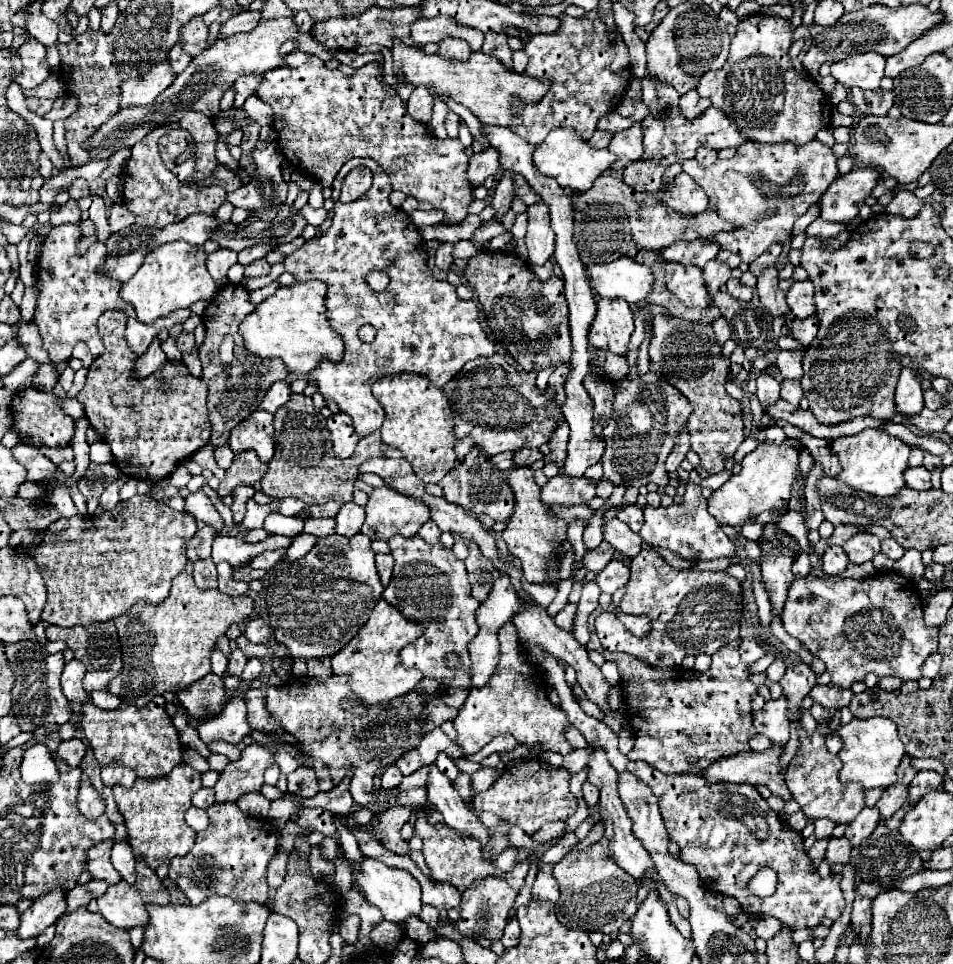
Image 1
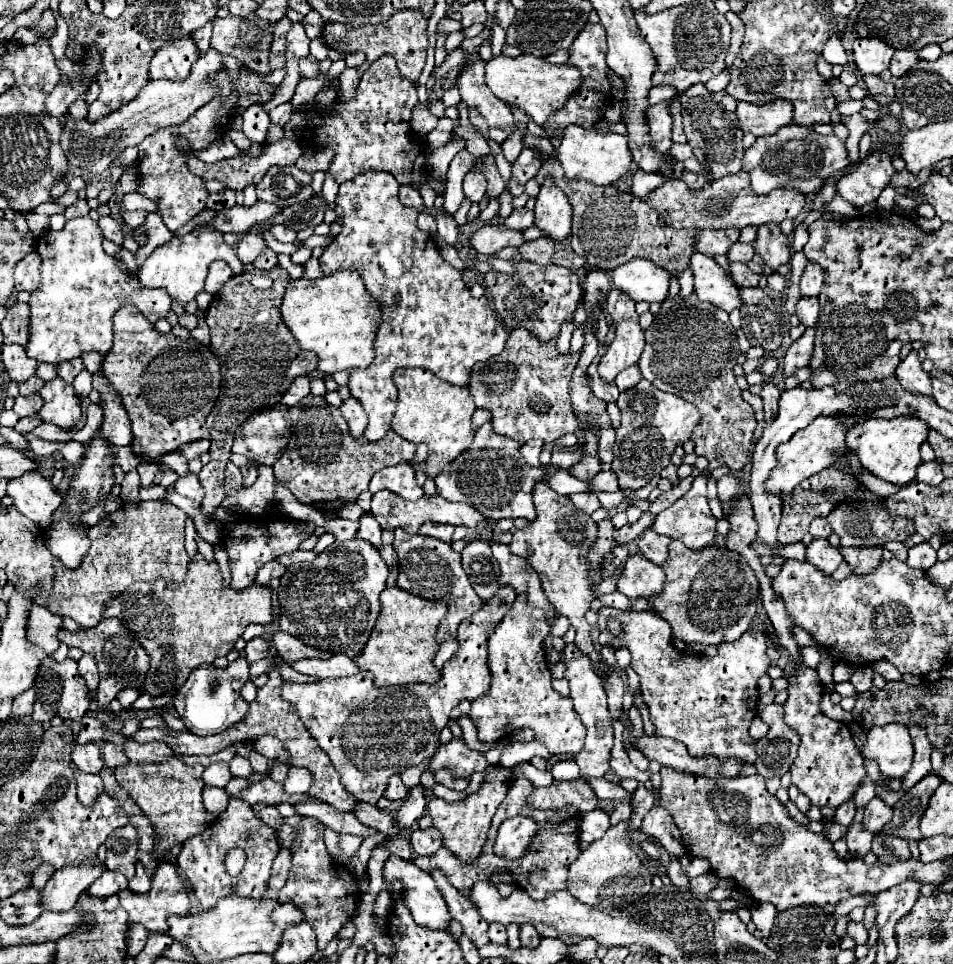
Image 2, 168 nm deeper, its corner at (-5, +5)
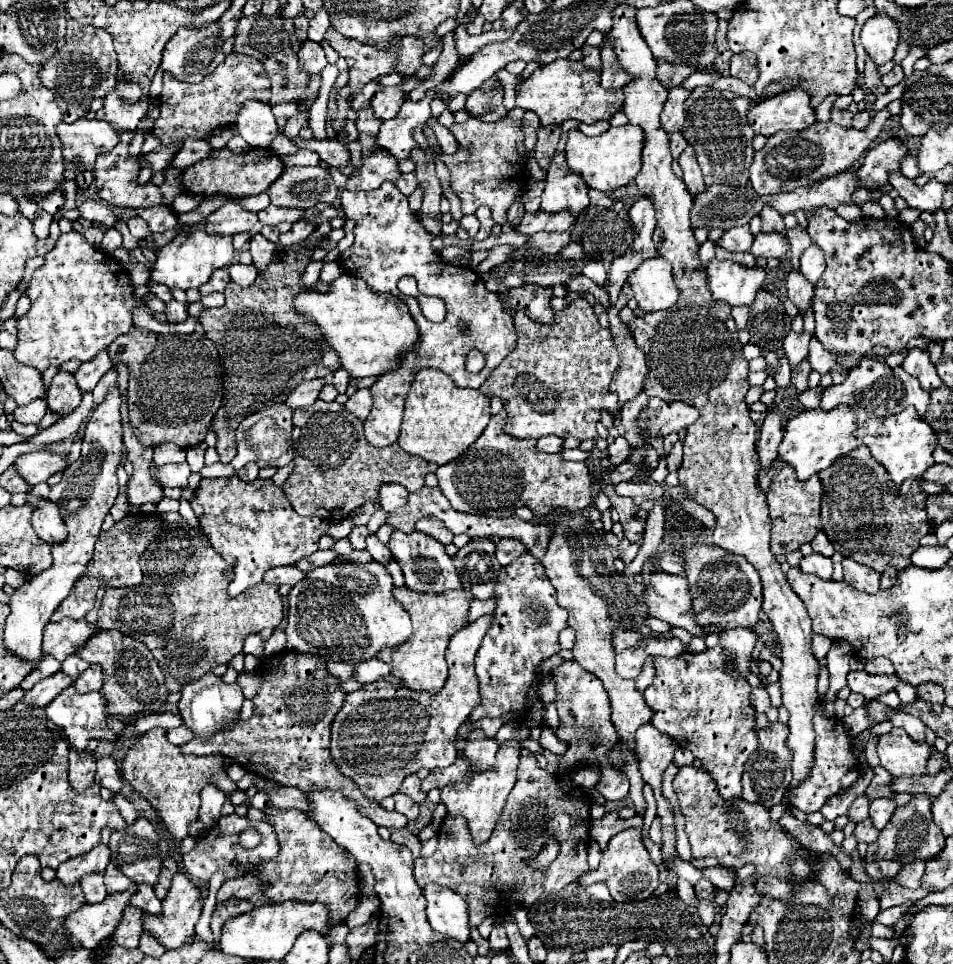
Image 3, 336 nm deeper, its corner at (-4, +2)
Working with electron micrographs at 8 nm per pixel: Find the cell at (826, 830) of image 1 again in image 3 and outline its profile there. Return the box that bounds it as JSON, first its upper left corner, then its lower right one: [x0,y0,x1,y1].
[848,795,870,823]

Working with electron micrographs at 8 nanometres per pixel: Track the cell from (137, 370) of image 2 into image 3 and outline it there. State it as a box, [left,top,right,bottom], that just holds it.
[108,327,222,449]

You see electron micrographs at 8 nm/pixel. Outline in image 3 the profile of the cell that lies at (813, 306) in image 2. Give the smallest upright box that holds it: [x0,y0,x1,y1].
[786,269,814,313]

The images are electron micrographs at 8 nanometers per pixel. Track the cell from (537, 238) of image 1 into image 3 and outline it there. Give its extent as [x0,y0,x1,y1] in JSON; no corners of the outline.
[542,153,590,215]

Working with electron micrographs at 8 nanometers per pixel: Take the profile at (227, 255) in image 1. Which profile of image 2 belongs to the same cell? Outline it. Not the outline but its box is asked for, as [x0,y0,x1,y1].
[205,260,233,294]

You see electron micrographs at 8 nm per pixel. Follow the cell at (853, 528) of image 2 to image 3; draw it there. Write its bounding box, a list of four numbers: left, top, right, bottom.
[820,447,930,573]

